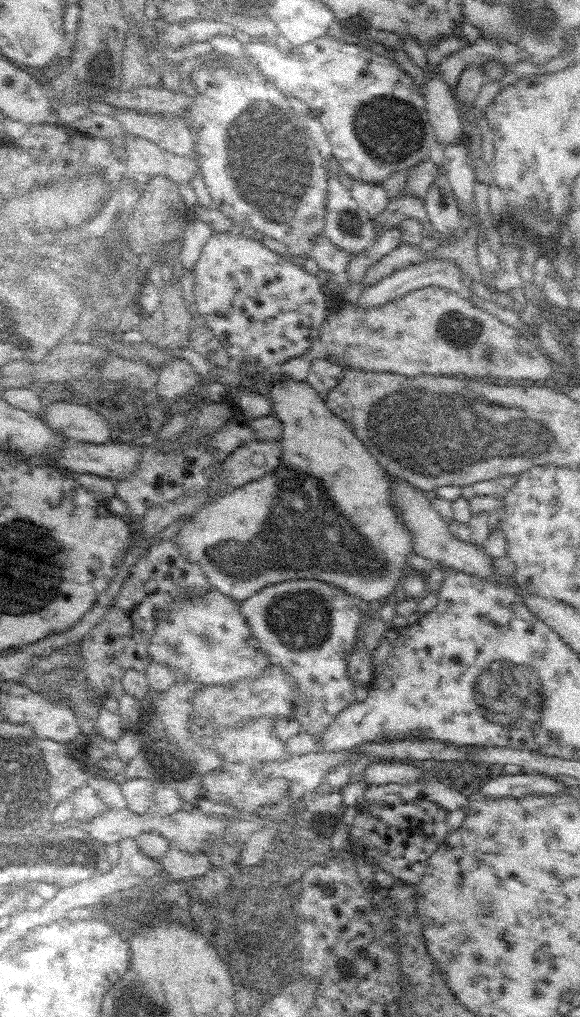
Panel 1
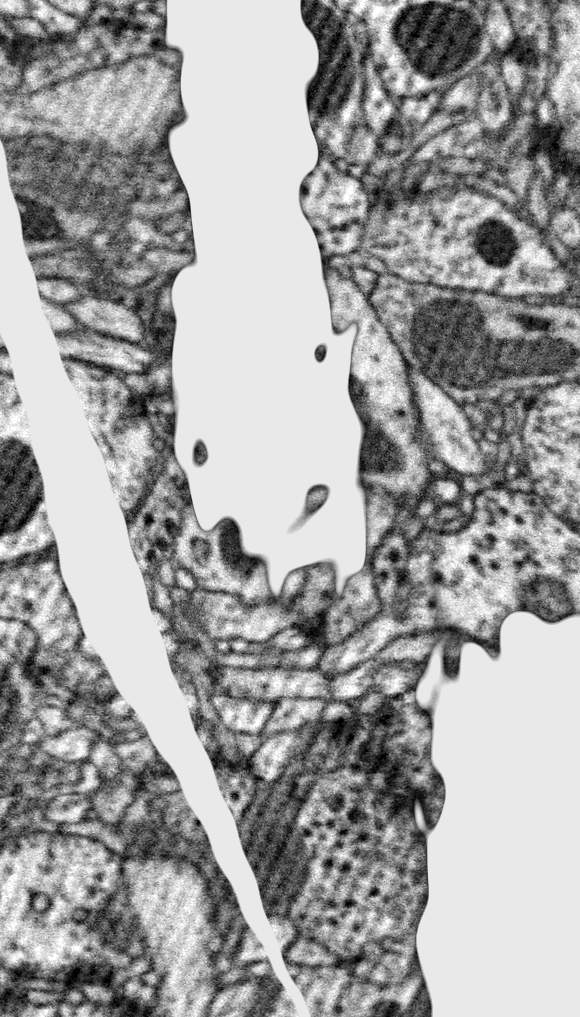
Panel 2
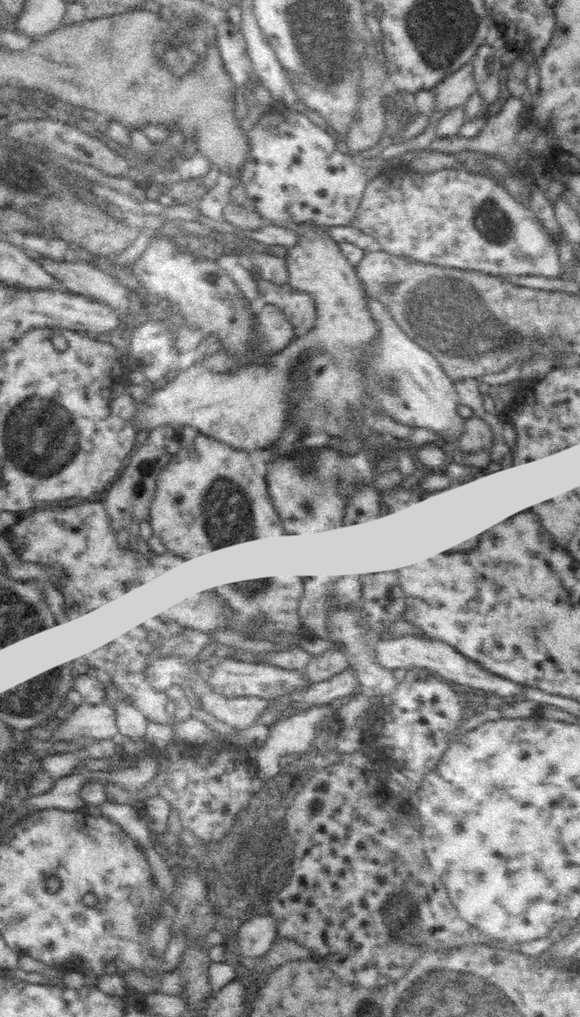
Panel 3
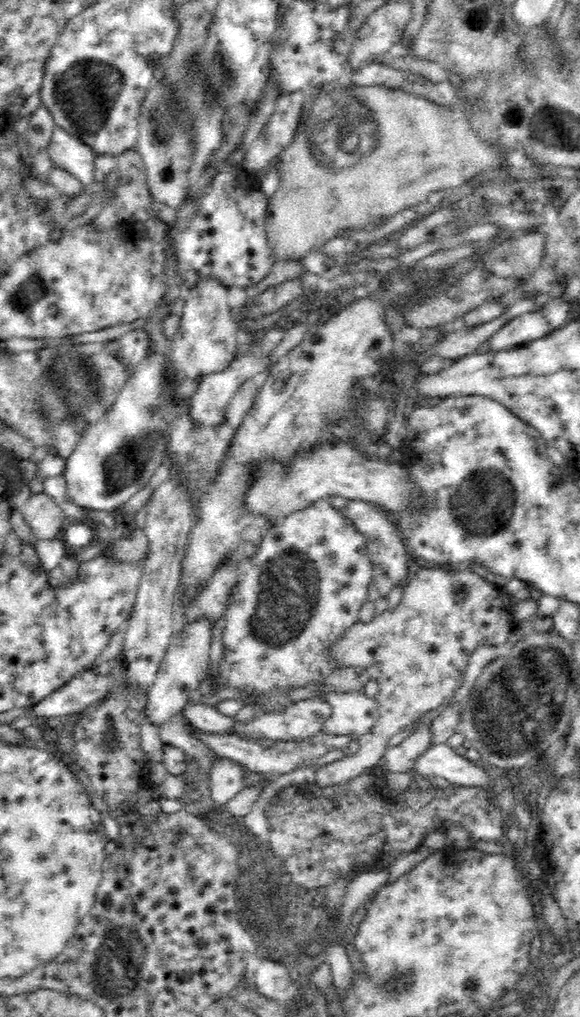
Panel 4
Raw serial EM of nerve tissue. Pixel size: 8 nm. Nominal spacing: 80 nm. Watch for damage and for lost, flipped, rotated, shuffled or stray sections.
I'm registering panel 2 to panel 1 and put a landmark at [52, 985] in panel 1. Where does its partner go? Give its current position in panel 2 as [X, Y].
[38, 896]

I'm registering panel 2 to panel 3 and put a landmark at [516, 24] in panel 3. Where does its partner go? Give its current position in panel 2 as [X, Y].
[520, 40]

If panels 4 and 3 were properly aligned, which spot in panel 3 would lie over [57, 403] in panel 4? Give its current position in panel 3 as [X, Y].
[460, 331]

